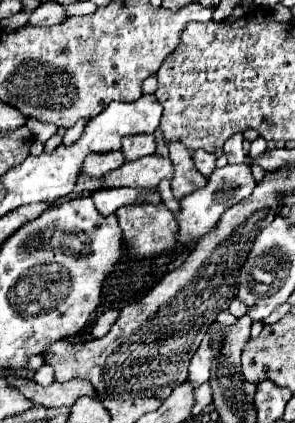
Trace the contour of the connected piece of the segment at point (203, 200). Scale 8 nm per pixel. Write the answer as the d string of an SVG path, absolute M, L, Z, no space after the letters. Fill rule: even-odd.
M227 164L223 168L215 168L215 172L207 178L207 186L193 190L191 194L187 194L179 200L181 210L177 214L177 222L179 222L177 240L181 244L195 244L199 238L209 234L217 226L217 222L219 222L219 218L225 210L229 210L231 206L245 200L253 192L253 188L255 188L255 180L253 180L253 174L251 174L251 166L247 166L247 164L235 164L235 166Z

